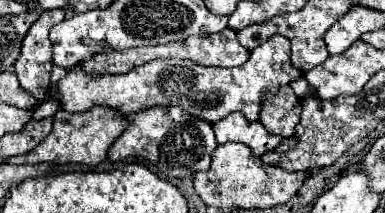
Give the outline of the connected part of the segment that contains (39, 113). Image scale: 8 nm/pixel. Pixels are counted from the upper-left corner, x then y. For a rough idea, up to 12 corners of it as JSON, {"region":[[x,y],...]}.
{"region":[[47,100],[35,110],[35,120],[51,118],[59,102]]}

